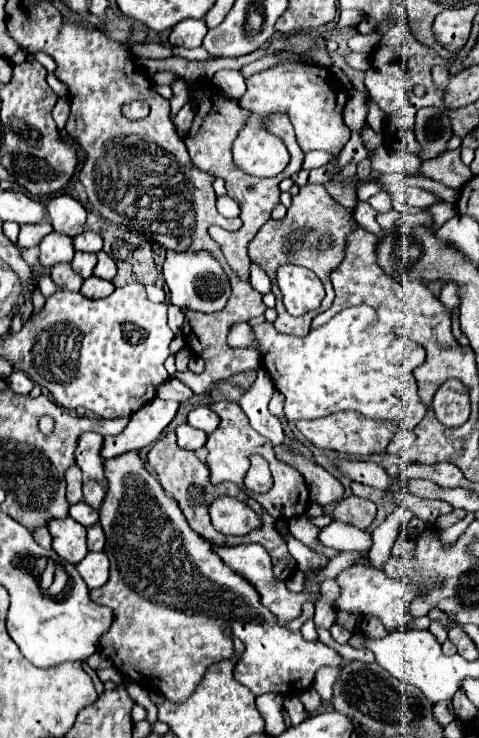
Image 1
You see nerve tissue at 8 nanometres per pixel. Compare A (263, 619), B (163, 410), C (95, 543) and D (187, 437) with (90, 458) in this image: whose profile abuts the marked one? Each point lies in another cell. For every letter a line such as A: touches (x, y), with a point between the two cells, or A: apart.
A: touches (104, 474)
B: touches (101, 448)
C: apart
D: apart

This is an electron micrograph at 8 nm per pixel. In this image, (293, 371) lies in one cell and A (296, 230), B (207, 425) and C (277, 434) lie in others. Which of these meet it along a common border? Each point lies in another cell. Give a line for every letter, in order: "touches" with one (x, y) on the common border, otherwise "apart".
A: touches (289, 334)
B: apart
C: touches (270, 376)

